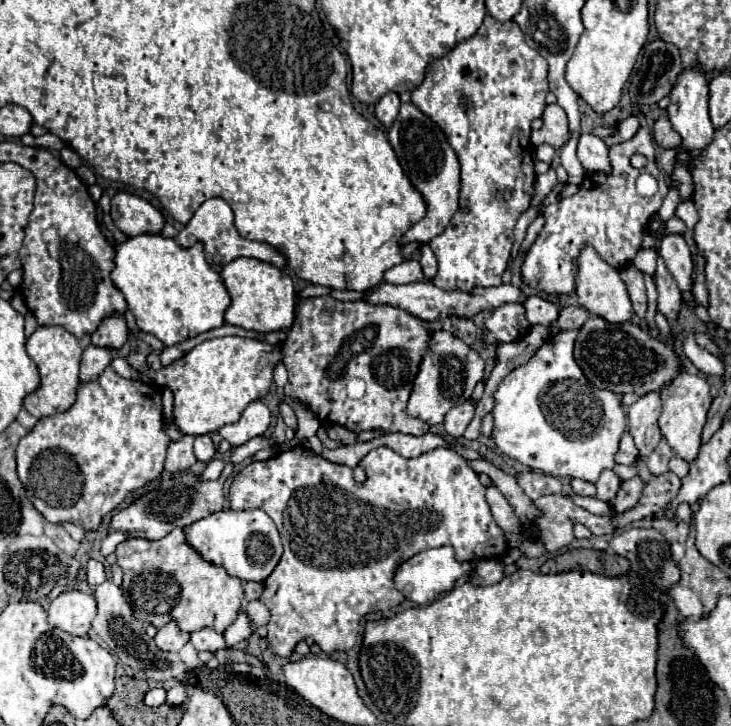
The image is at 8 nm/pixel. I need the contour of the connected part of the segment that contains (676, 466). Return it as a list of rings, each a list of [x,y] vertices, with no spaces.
[[[673,456],[673,458],[671,458],[671,462],[669,462],[669,470],[671,470],[671,472],[675,472],[679,478],[683,478],[683,476],[689,472],[689,464],[687,464],[683,458]]]

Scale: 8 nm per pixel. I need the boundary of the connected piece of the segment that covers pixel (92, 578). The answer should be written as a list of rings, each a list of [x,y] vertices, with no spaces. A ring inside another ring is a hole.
[[[89,560],[89,562],[87,562],[87,584],[89,584],[89,586],[99,586],[101,582],[105,582],[103,562],[99,562],[99,560]]]

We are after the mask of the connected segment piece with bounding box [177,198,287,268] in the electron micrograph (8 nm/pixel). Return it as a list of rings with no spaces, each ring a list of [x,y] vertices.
[[[209,198],[209,200],[205,200],[197,208],[193,218],[177,234],[177,242],[181,246],[193,246],[197,240],[203,240],[203,244],[205,244],[205,258],[207,258],[209,264],[225,266],[227,262],[239,258],[239,256],[247,256],[247,258],[257,258],[257,260],[275,264],[277,268],[287,268],[287,258],[277,248],[273,248],[273,246],[269,246],[265,242],[247,240],[247,238],[243,238],[237,232],[235,224],[233,224],[233,210],[231,210],[231,206],[223,198]]]

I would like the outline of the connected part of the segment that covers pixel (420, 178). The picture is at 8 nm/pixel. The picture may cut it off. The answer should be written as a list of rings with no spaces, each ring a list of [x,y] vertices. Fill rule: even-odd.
[[[401,104],[399,116],[393,122],[391,130],[387,132],[387,138],[389,138],[391,148],[397,154],[397,160],[401,164],[405,176],[411,180],[411,184],[425,198],[425,204],[427,204],[425,218],[421,222],[417,222],[409,232],[405,232],[401,236],[399,244],[411,244],[411,242],[427,244],[429,240],[433,240],[435,236],[439,236],[445,230],[445,226],[457,212],[459,170],[461,170],[459,160],[457,160],[453,148],[449,146],[445,134],[441,132],[441,128],[413,104]]]

